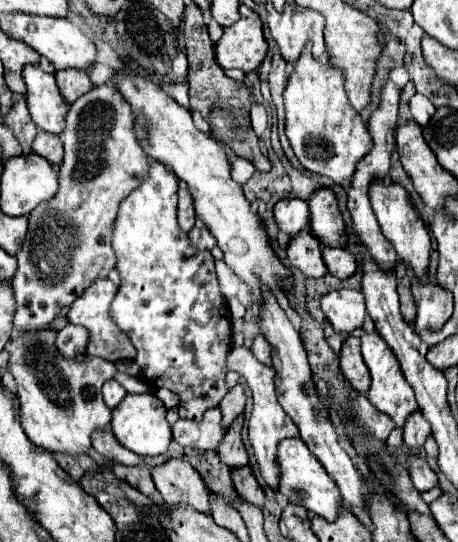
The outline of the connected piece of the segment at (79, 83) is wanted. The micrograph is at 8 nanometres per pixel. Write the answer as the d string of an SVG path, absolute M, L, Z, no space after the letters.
M74 68L72 70L58 70L56 82L58 82L58 88L60 88L60 92L68 104L76 102L82 94L86 94L88 90L94 88L88 72L74 70Z

